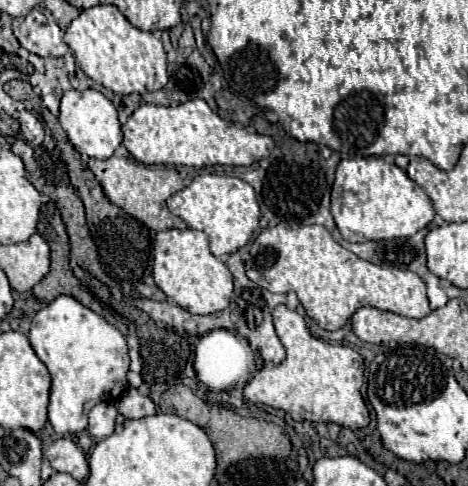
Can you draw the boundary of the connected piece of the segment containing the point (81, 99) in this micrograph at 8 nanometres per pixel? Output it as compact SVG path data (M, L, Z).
M70 89L70 91L66 91L62 95L62 103L60 103L60 125L66 131L70 143L74 145L74 149L78 153L94 157L94 159L112 157L114 149L122 143L118 111L114 109L112 101L106 99L96 89L86 89L86 91Z

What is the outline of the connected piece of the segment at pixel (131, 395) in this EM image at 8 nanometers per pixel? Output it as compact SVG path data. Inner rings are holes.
M128 387L120 399L116 401L116 409L118 413L122 413L126 419L140 419L140 417L148 417L156 413L156 405L150 397L140 395L134 387Z

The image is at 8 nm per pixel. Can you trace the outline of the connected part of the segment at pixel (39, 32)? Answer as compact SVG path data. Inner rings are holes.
M32 9L20 25L18 41L30 53L40 57L62 57L68 45L62 41L62 31L44 9Z

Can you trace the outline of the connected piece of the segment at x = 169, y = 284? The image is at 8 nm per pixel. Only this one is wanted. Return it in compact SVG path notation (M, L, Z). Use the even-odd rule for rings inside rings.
M166 229L156 233L152 241L154 283L178 303L182 309L194 315L210 315L226 309L232 293L232 273L218 261L208 249L208 237L194 229Z

